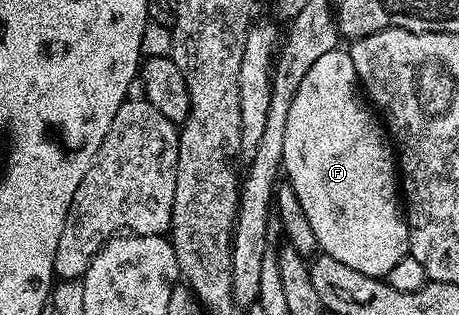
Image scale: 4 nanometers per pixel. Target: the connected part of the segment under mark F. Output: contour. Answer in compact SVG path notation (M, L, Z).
M332 48L307 70L303 82L299 82L299 90L295 90L295 100L287 113L281 166L284 179L295 190L303 214L307 214L307 222L311 222L311 230L315 230L318 249L343 262L343 266L359 270L359 274L388 277L390 270L409 251L409 222L399 195L395 149L378 113L370 107L366 97L359 94L355 62L351 62L348 51Z

